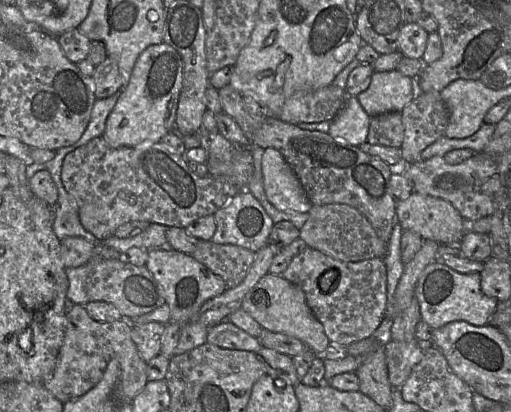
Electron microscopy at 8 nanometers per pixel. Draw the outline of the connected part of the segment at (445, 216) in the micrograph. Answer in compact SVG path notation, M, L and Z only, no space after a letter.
M416 192L396 201L396 222L424 240L447 245L459 245L467 230L467 221L451 203Z

